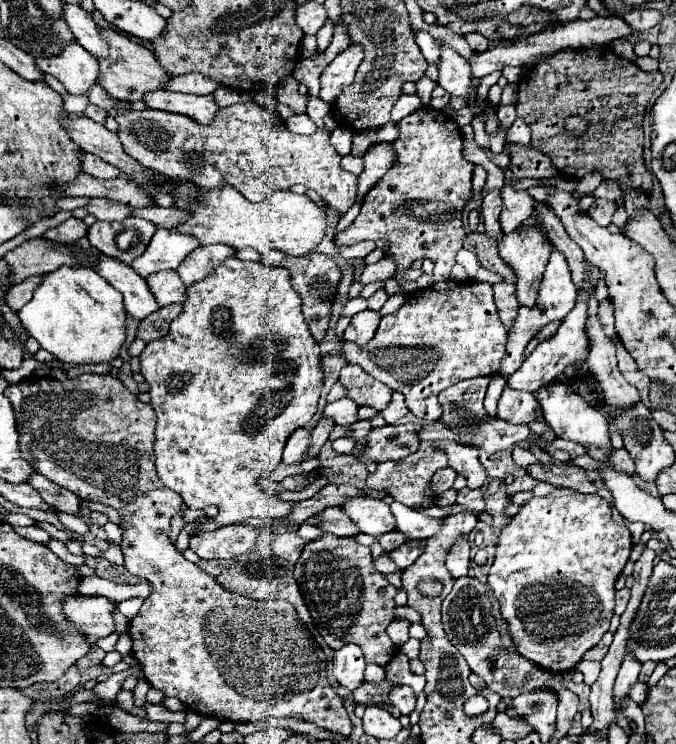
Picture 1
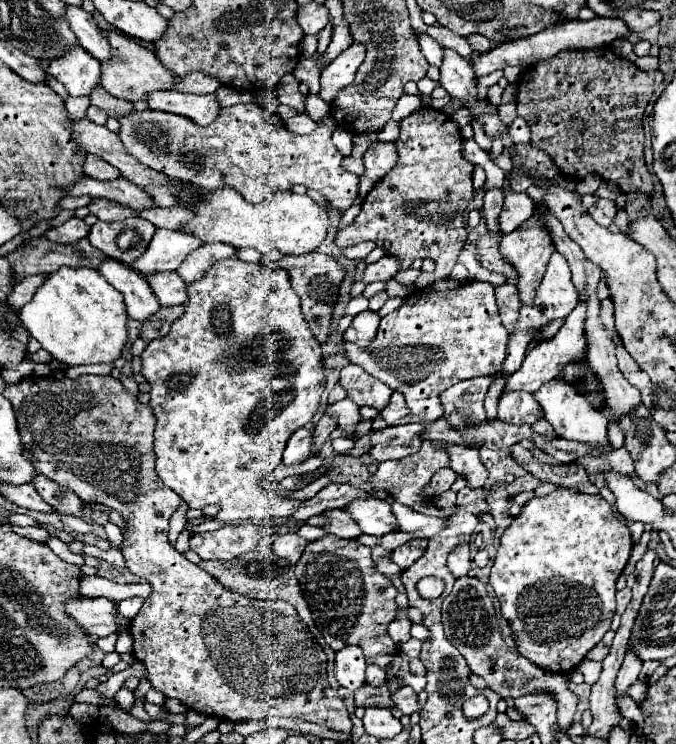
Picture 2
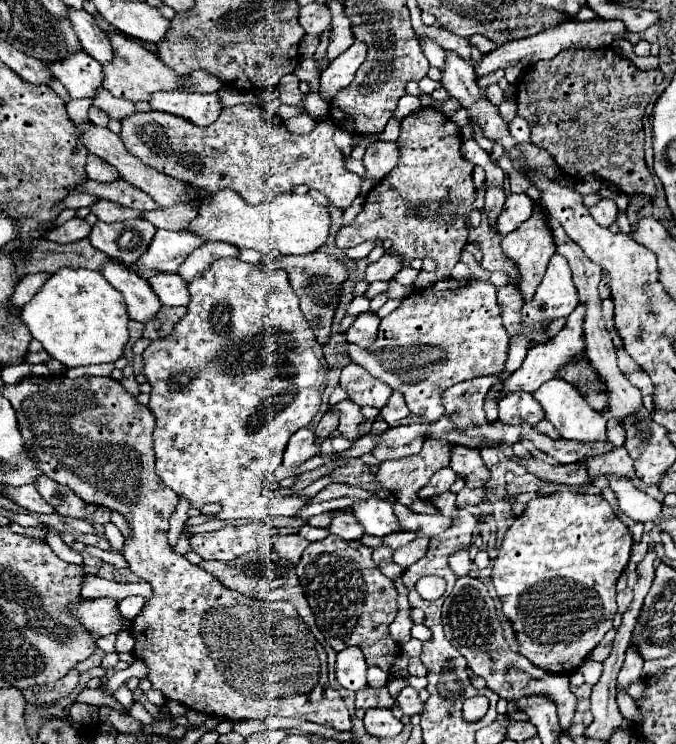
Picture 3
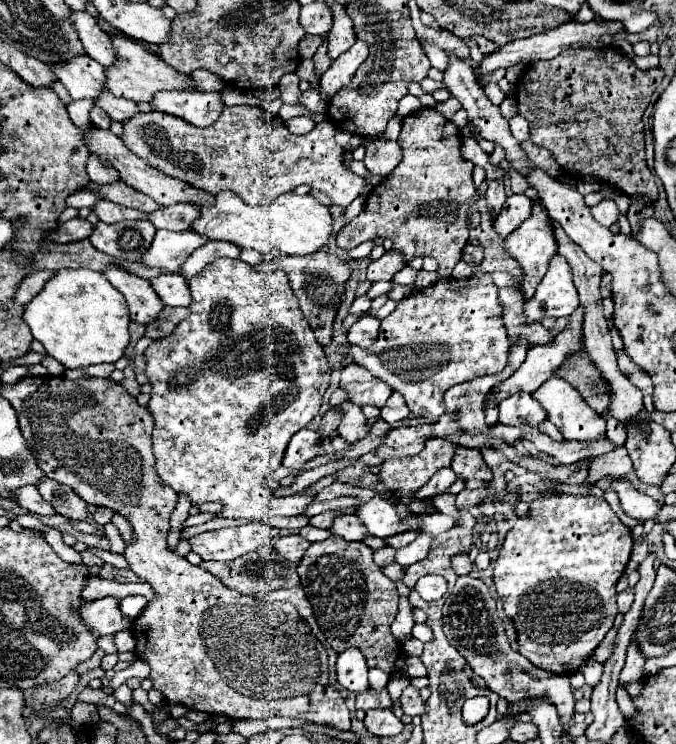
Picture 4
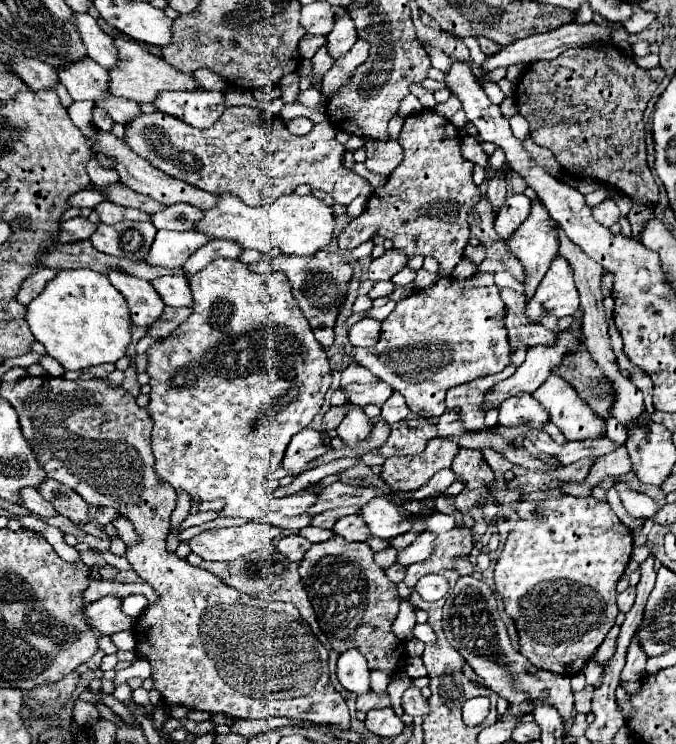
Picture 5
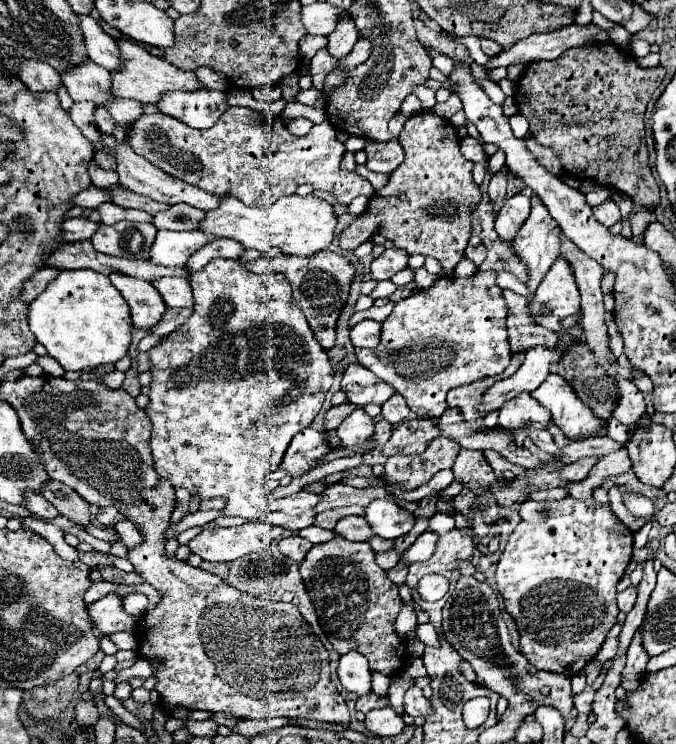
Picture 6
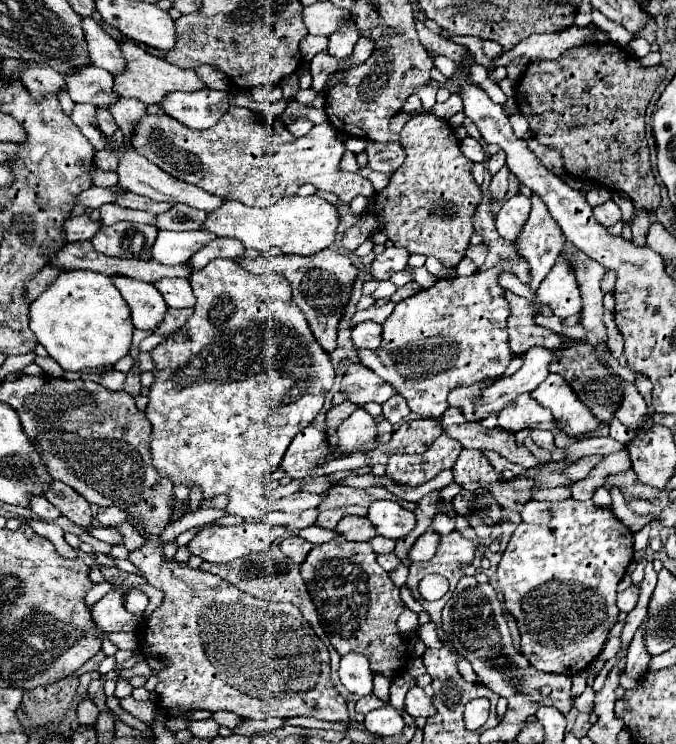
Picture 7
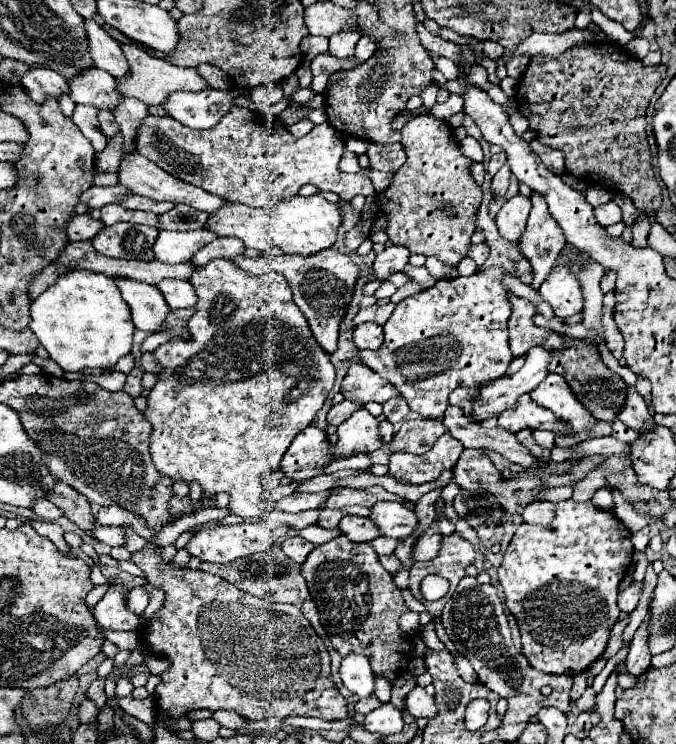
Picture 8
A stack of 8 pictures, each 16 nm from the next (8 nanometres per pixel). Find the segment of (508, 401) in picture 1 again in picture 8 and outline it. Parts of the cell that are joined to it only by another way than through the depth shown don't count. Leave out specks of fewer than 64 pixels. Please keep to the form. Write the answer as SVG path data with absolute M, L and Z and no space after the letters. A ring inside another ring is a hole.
M522 394L516 406L500 412L498 426L510 432L520 432L522 428L538 428L538 430L556 430L566 434L564 428L556 424L556 416L552 416L550 410L538 406L528 394Z

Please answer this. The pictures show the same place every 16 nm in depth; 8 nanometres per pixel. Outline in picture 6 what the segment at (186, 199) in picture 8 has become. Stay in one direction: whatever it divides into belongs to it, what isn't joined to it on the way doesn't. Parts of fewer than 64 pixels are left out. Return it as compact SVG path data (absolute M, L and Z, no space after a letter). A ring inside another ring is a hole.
M100 132L100 148L94 146L94 152L98 152L98 150L108 152L108 154L112 154L112 156L116 158L116 166L118 166L116 172L118 172L118 176L120 176L120 184L126 186L126 188L130 188L132 192L150 196L152 200L164 202L164 204L170 204L170 206L172 206L172 204L178 204L178 202L186 202L186 204L196 206L196 208L200 208L200 210L212 210L212 208L216 208L216 204L218 204L218 196L214 196L214 194L210 194L210 192L204 192L204 190L200 190L200 188L196 188L196 186L192 186L192 184L186 184L186 182L182 182L182 180L178 180L178 178L172 178L172 176L164 174L160 168L152 166L146 158L138 156L136 152L132 152L132 148L128 148L126 142L118 142L112 134Z

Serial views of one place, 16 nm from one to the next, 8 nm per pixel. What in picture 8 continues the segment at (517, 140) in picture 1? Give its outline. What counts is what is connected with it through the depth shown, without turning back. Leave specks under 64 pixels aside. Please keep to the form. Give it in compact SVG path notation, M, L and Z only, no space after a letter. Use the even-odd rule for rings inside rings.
M520 112L510 114L510 124L512 124L512 128L514 128L514 132L516 132L518 136L522 136L522 134L528 130L528 120L526 120Z

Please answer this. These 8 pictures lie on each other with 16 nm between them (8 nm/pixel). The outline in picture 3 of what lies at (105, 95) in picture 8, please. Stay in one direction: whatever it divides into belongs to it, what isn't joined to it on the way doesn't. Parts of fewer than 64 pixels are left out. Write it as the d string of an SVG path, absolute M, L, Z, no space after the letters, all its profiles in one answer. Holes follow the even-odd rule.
M76 50L64 60L54 60L48 70L66 86L72 98L90 98L94 90L102 86L100 62L84 50Z

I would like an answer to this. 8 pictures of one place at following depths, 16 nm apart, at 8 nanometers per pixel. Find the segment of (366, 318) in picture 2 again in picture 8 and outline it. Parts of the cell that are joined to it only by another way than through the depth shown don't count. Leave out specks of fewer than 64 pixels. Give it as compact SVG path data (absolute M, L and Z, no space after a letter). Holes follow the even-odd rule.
M364 322L364 324L358 324L352 332L352 340L358 348L368 348L368 350L374 350L374 348L380 348L382 344L382 326L378 326L376 322Z

